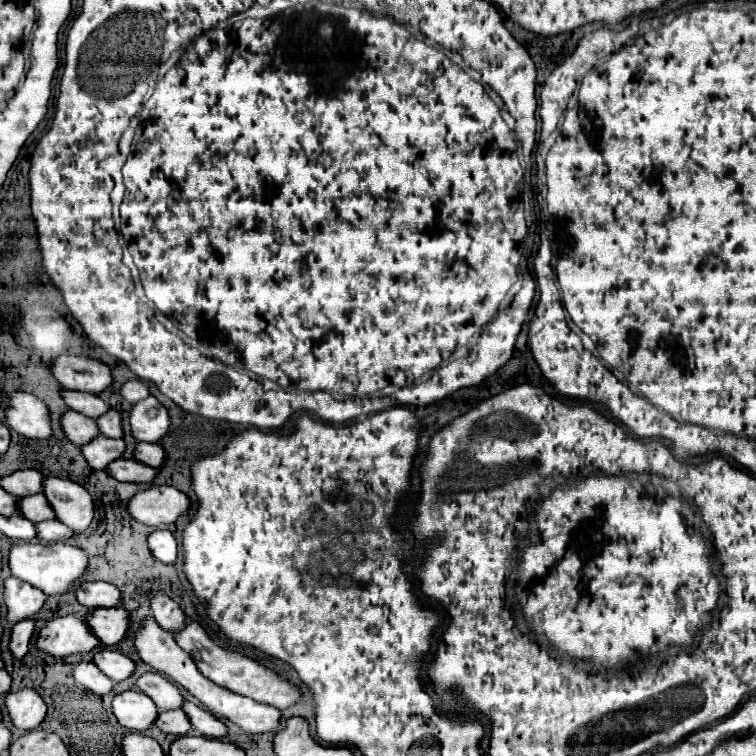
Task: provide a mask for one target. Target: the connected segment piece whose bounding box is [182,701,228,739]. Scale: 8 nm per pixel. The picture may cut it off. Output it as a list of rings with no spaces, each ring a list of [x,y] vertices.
[[[190,701],[184,703],[182,711],[188,715],[192,727],[198,733],[202,733],[206,737],[212,737],[212,739],[224,739],[228,735],[228,727],[218,717],[214,717],[210,711],[206,711],[206,709],[190,703]]]

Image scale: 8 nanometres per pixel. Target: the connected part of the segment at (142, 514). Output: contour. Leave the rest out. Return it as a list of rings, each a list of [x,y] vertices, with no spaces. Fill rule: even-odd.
[[[152,485],[150,489],[136,493],[128,505],[128,511],[138,523],[160,529],[174,525],[178,517],[190,511],[190,505],[190,497],[176,487]]]

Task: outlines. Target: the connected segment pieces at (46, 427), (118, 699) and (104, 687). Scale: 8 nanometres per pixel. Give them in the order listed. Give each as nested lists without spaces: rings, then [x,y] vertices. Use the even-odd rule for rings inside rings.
[[[10,393],[6,407],[6,423],[16,433],[34,439],[48,441],[52,439],[52,417],[42,399],[28,393]]]
[[[138,691],[118,693],[112,701],[112,709],[118,723],[130,731],[146,731],[158,717],[156,703]]]
[[[80,661],[74,667],[74,679],[78,685],[96,695],[108,695],[114,689],[112,679],[108,679],[108,675],[104,675],[92,661]]]

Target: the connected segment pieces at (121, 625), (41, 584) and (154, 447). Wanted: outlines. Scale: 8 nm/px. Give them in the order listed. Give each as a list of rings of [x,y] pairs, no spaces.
[[[122,607],[118,609],[96,609],[94,613],[86,615],[88,625],[96,631],[96,637],[106,645],[118,645],[128,637],[130,631],[130,613]]]
[[[16,543],[10,551],[10,571],[14,577],[42,589],[46,595],[64,595],[64,591],[72,589],[74,583],[84,575],[88,567],[88,555],[80,547],[64,545],[64,543]]]
[[[138,443],[136,445],[136,451],[134,451],[134,457],[140,461],[140,463],[146,463],[150,467],[162,467],[168,459],[168,455],[164,453],[164,447],[160,443]]]

